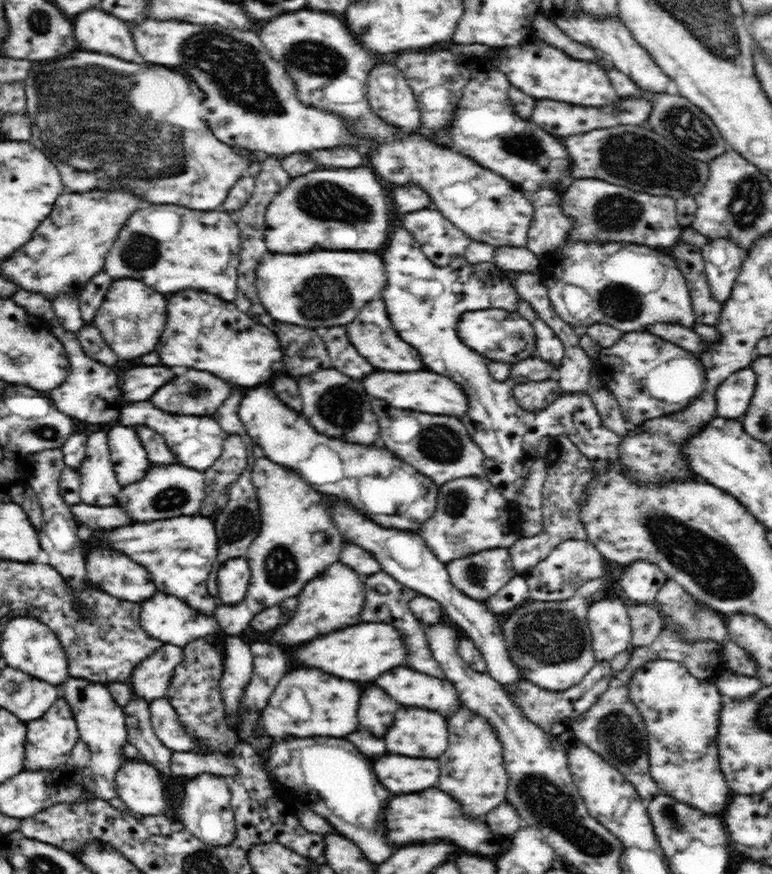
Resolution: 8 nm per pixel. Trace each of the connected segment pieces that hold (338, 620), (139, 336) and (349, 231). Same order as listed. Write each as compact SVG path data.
M338 561L331 564L320 576L310 580L297 596L298 608L294 616L280 626L278 630L270 632L270 640L278 644L302 644L314 638L326 636L334 630L342 630L346 626L360 622L360 612L365 604L364 580L355 570Z
M113 279L103 304L96 312L93 326L100 330L104 341L118 358L132 360L154 350L154 340L162 336L162 324L166 324L166 296L134 279Z
M336 168L336 170L314 170L302 176L290 179L290 184L280 190L272 202L266 208L266 216L264 218L266 230L264 230L264 241L266 241L267 249L273 253L284 252L314 252L314 248L322 248L322 250L341 250L341 251L360 251L378 252L380 248L384 248L390 238L390 206L388 206L388 198L384 192L384 186L380 184L378 176L374 174L373 168Z

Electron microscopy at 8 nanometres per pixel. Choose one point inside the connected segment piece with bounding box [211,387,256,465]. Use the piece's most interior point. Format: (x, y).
(227, 416)

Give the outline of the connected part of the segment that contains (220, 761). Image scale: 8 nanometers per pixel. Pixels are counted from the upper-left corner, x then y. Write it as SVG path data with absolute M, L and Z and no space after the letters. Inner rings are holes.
M172 751L170 768L174 776L189 778L194 778L200 773L214 773L229 778L237 773L230 755L219 752Z

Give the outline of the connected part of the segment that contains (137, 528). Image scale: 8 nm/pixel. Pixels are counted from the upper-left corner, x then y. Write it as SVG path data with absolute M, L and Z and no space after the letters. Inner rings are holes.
M204 515L178 516L164 520L138 522L114 528L114 540L134 556L134 562L148 568L157 590L186 600L186 604L204 616L213 616L220 601L209 592L210 572L218 556L218 535L213 518Z

